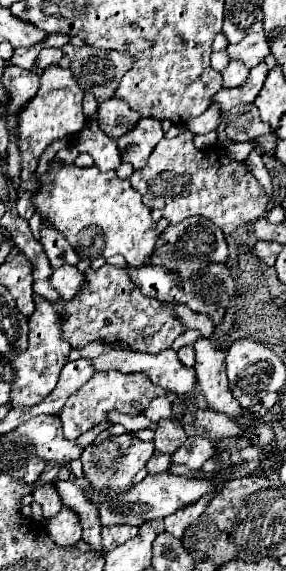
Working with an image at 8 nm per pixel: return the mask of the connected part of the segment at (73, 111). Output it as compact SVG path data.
M51 64L43 70L41 86L39 86L37 94L17 114L17 144L19 144L19 154L21 154L21 176L19 178L21 180L33 178L37 160L43 154L43 150L49 146L51 140L71 138L77 132L81 132L81 128L87 122L83 116L83 110L81 110L83 96L85 96L85 92L73 80L71 70L61 68L57 64Z

